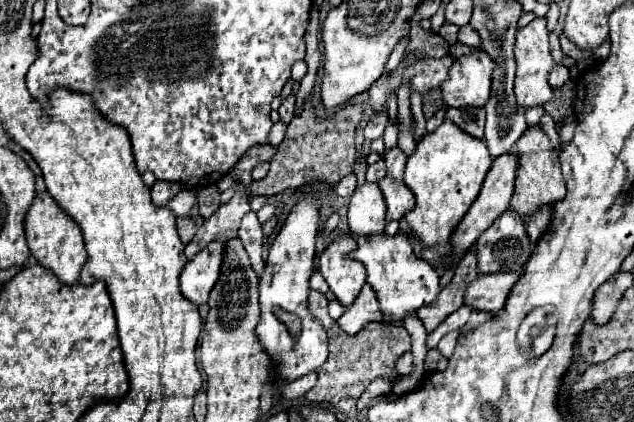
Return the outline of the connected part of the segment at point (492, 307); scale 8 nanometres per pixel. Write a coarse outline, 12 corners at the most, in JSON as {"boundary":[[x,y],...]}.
{"boundary":[[517,272],[479,276],[465,304],[497,314],[519,280]]}

